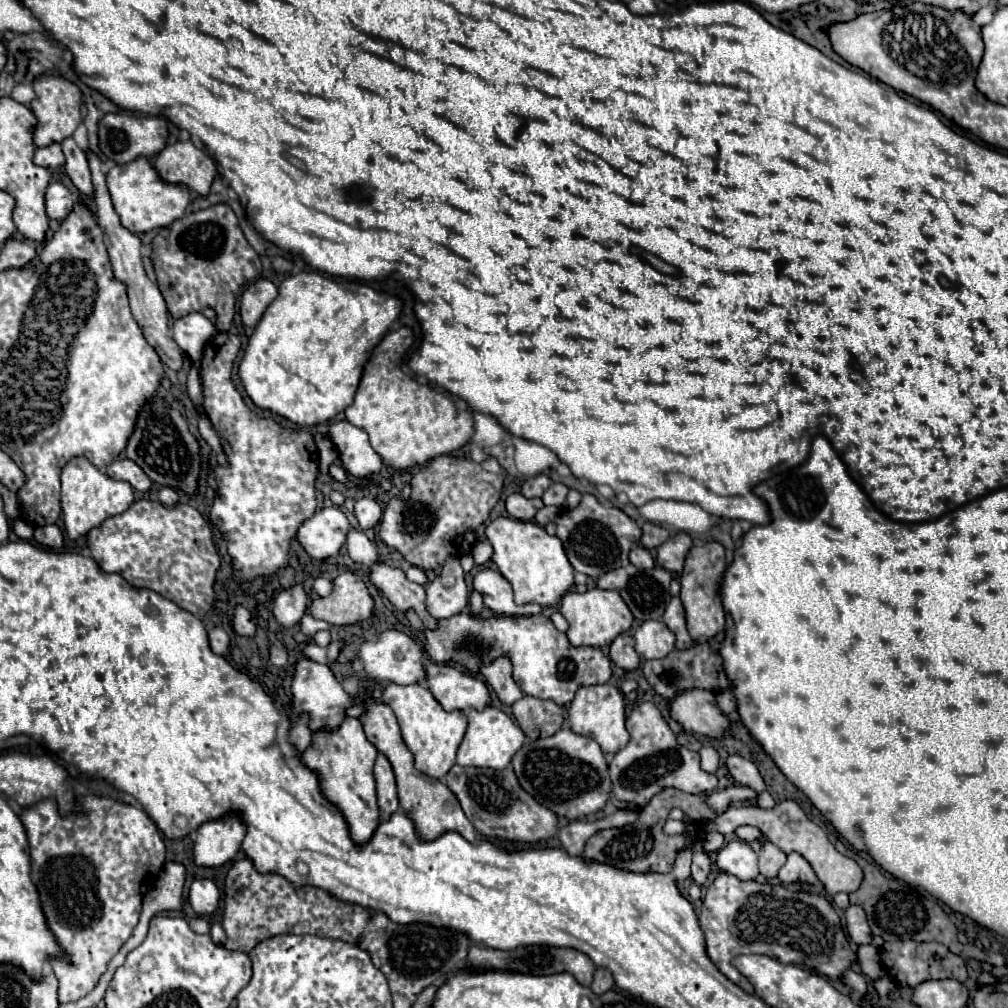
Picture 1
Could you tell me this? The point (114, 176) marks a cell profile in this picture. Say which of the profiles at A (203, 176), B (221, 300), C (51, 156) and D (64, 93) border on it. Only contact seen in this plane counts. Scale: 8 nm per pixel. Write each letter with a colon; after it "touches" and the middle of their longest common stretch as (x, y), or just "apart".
A: touches (170, 182)
B: touches (173, 221)
C: apart
D: apart

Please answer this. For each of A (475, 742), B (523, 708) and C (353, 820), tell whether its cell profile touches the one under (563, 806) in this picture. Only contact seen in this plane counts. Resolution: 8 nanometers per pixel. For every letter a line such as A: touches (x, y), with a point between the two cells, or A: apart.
A: touches (516, 752)
B: touches (546, 736)
C: apart

